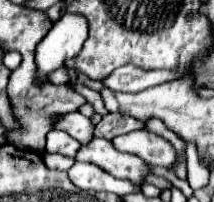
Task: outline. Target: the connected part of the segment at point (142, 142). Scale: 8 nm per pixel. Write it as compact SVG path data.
M147 129L119 135L113 139L113 145L117 151L133 153L149 165L161 165L167 169L175 163L175 157L177 157L173 145L167 139L163 139L157 133L151 133Z

